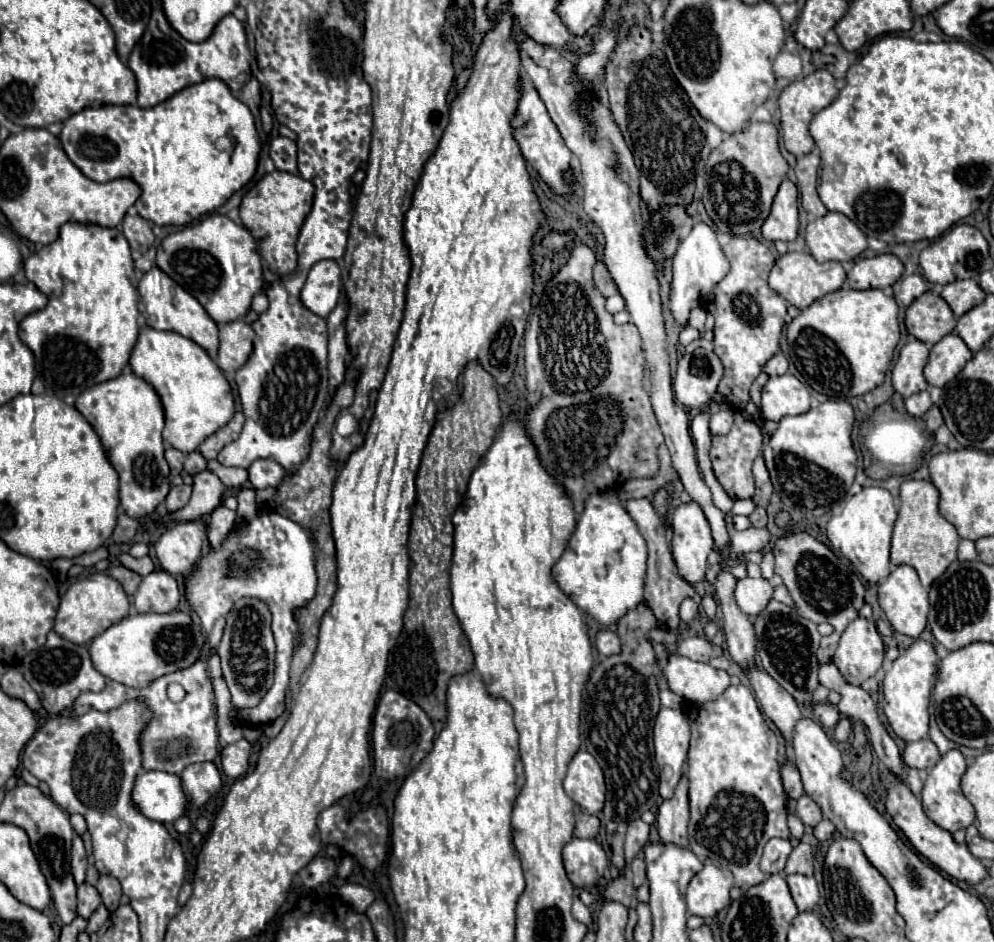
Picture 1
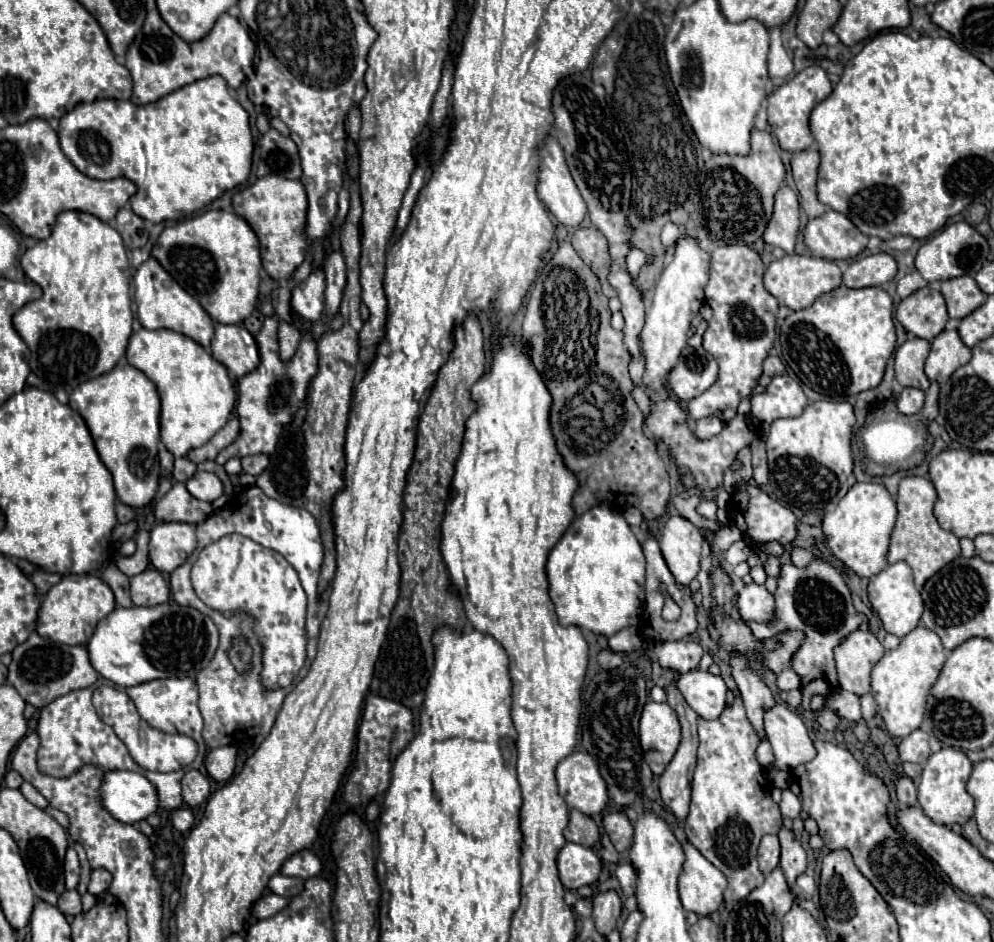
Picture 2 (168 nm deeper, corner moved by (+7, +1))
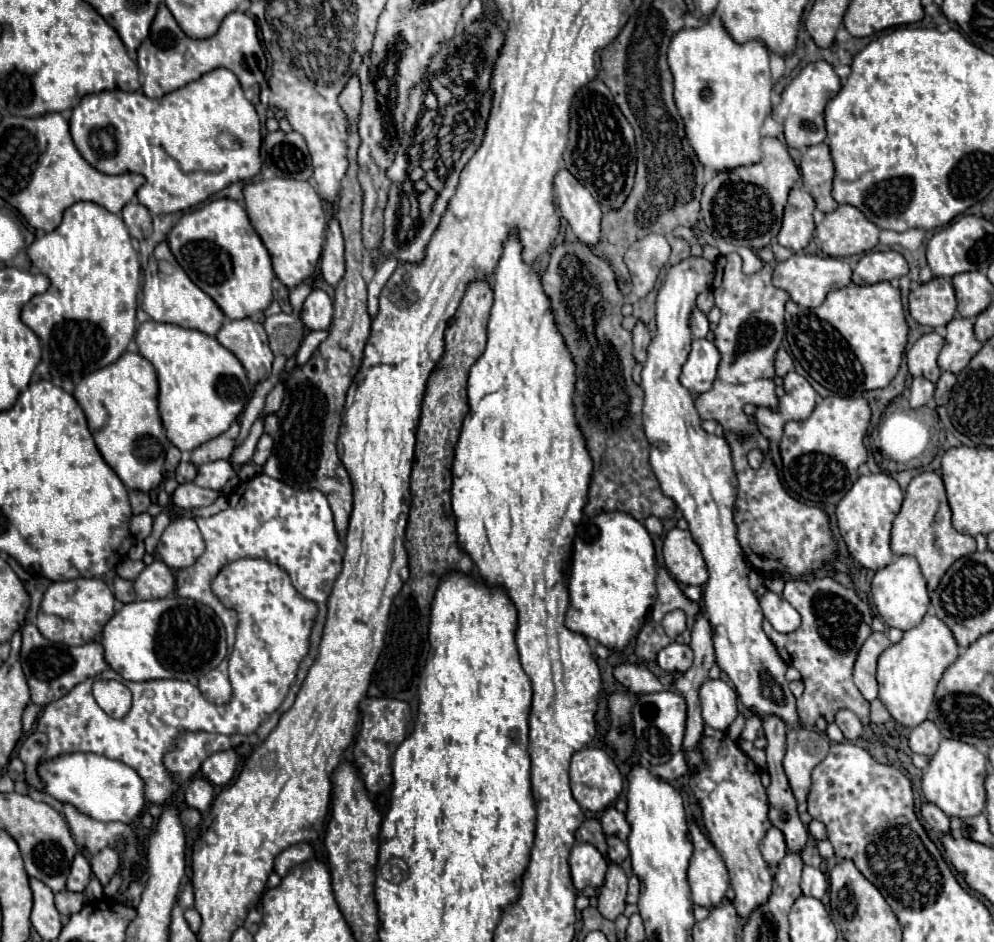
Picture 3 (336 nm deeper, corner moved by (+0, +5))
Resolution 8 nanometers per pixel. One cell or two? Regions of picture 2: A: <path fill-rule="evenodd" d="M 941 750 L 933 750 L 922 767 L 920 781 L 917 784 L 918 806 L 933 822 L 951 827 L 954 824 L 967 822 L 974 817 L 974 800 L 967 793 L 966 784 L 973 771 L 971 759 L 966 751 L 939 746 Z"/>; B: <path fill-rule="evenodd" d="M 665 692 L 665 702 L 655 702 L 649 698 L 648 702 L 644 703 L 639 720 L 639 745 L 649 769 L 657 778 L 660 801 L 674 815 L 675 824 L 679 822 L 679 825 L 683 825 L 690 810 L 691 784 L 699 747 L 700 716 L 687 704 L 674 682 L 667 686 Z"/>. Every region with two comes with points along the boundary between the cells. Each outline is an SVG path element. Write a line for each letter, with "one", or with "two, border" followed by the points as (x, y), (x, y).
A: one
B: two, border (666, 700), (666, 703), (676, 714), (681, 728), (681, 737), (671, 759), (658, 778)

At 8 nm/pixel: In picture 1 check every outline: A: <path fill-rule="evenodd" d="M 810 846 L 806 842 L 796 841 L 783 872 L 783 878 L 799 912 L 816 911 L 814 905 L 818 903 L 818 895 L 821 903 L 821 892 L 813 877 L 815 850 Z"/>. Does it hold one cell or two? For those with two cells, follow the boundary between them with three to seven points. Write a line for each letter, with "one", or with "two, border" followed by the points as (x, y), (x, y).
A: two, border (783, 874), (796, 873), (812, 876)

